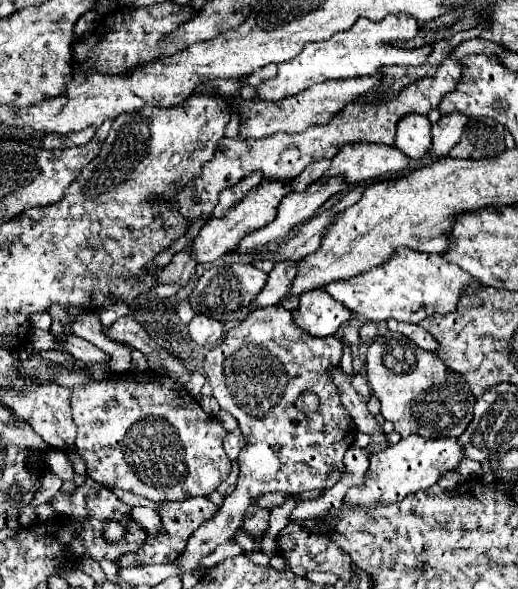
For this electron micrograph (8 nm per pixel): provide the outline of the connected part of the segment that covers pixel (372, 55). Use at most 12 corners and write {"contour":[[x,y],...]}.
{"contour":[[403,16],[359,18],[257,86],[277,102],[311,84],[421,66],[421,48],[391,46]]}

